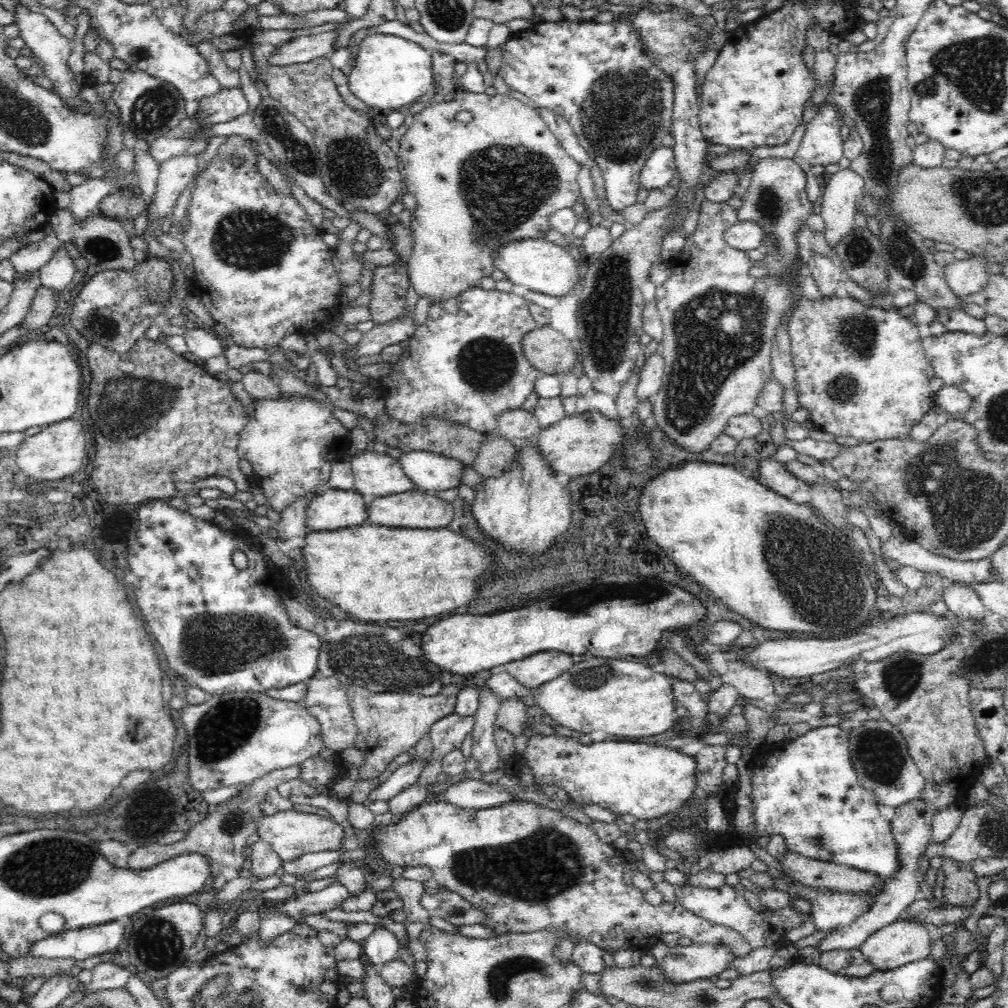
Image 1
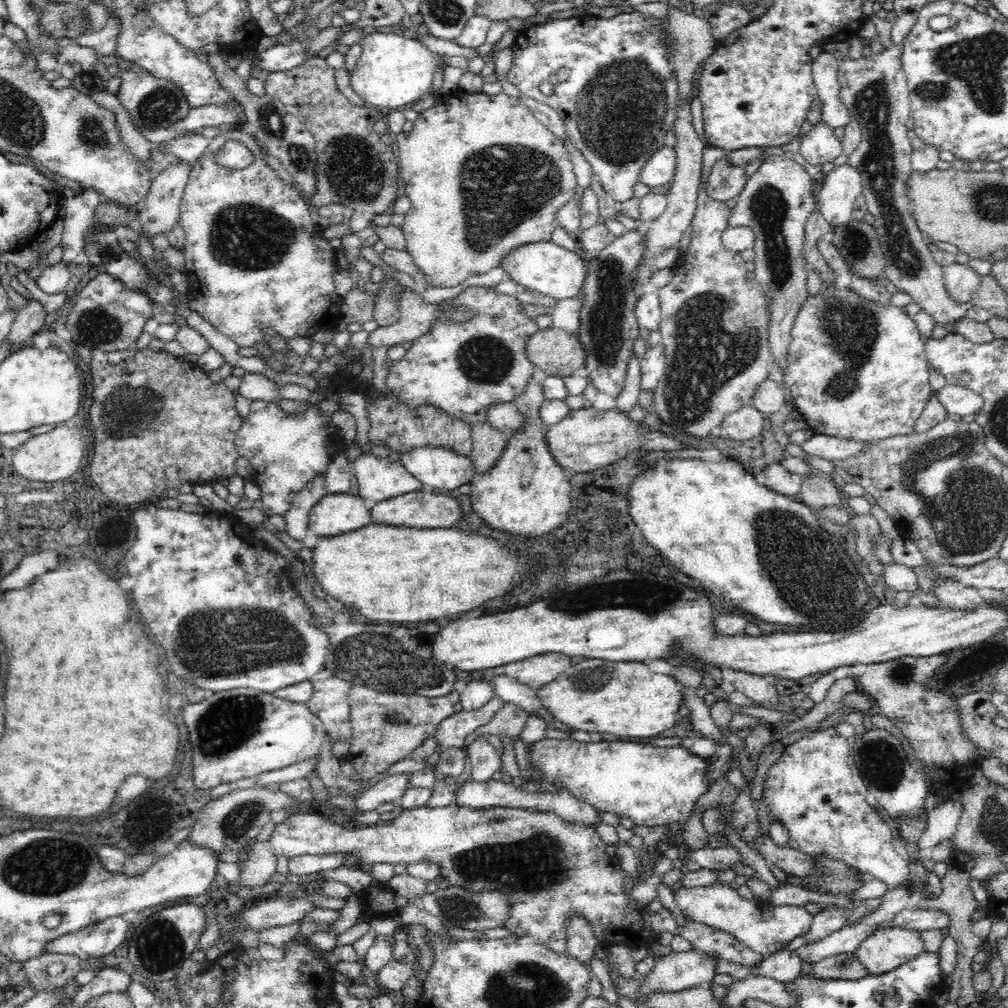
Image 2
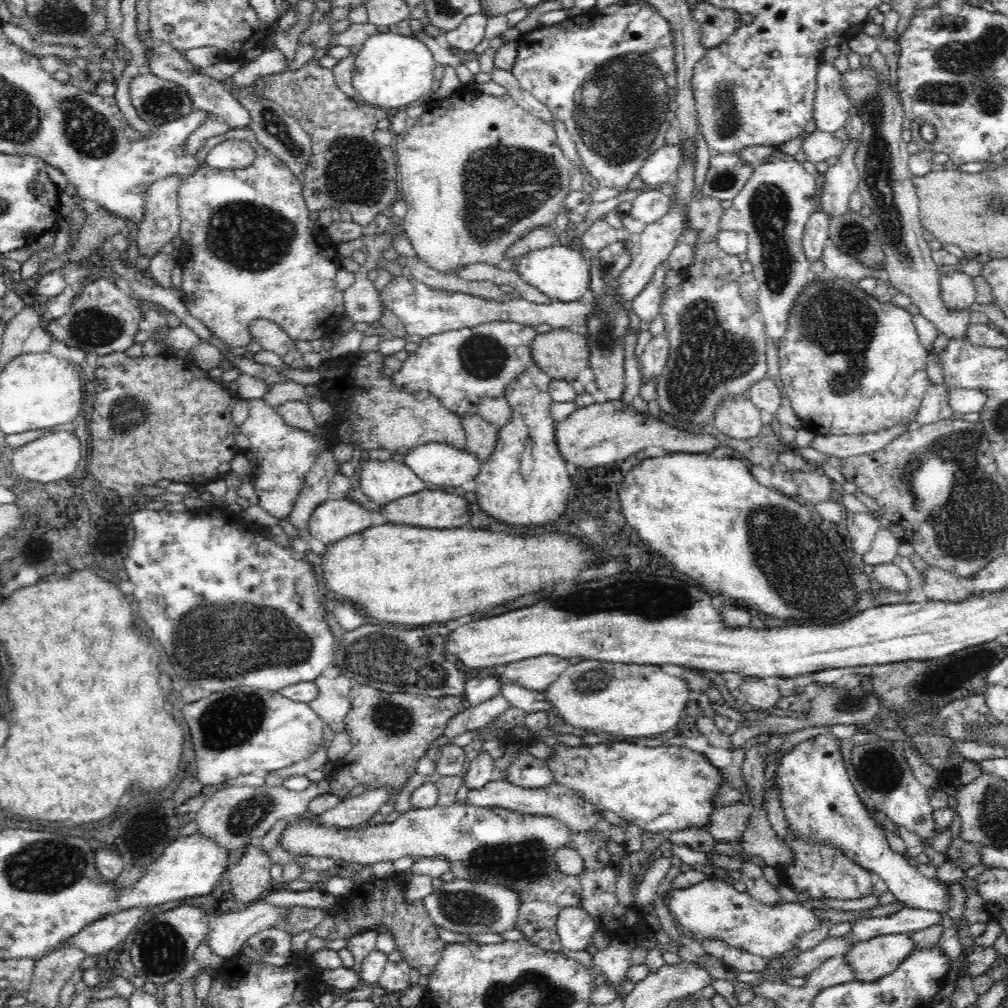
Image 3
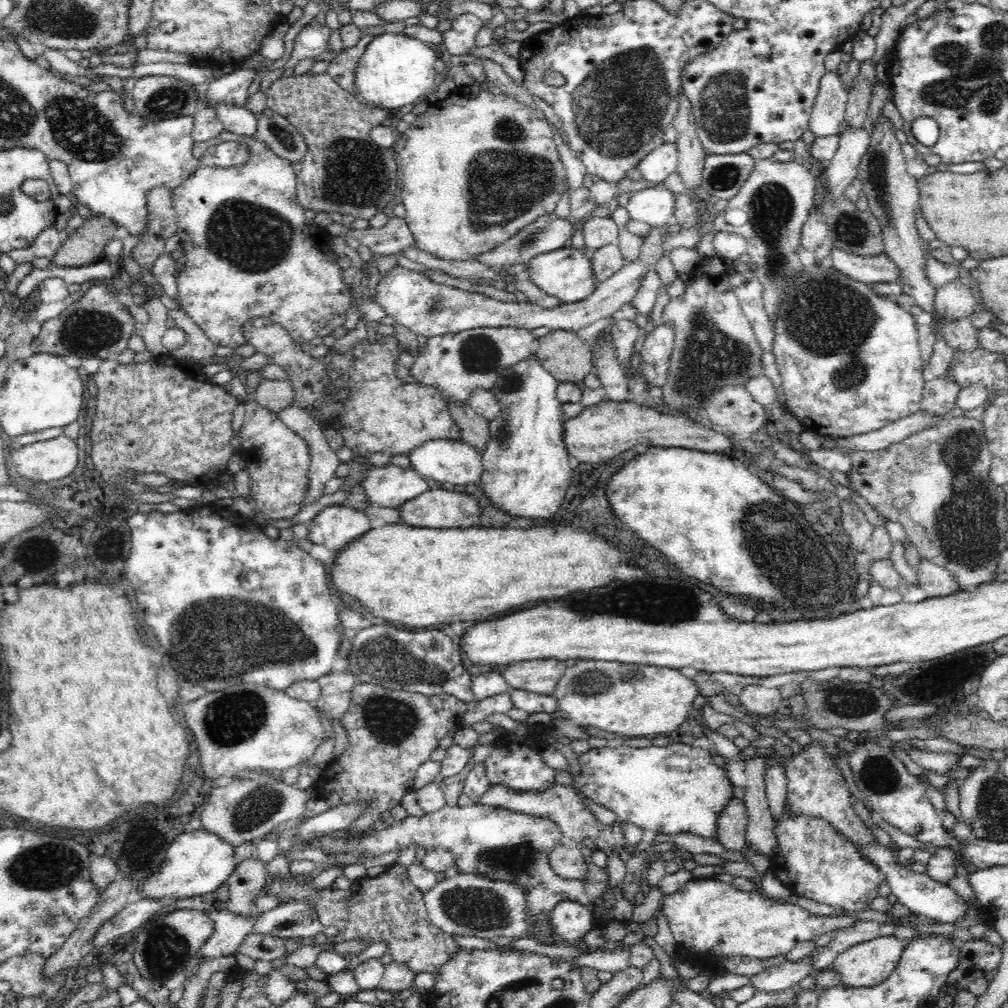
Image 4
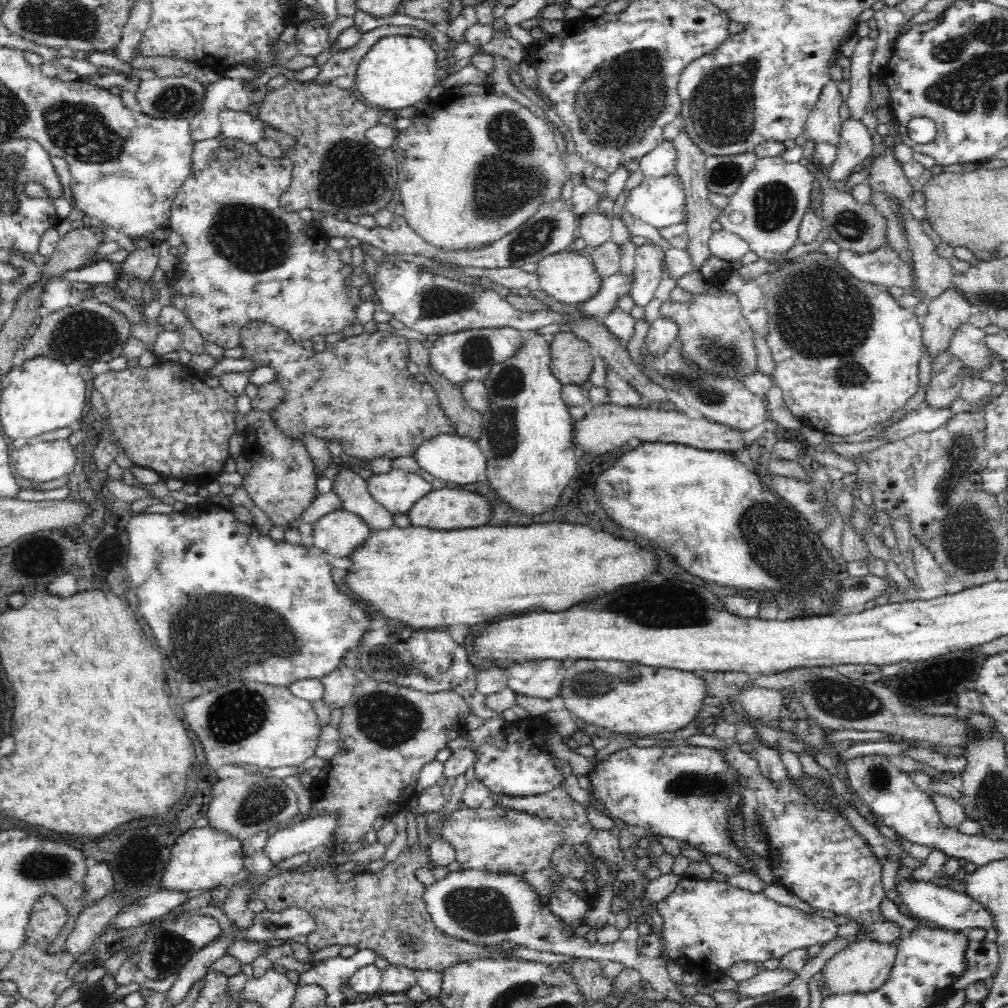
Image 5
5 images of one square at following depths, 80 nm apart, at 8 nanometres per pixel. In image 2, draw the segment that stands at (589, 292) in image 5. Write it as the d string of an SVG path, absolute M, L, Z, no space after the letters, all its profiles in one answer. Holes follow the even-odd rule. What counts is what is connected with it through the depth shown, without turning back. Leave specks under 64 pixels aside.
M554 241L526 243L511 250L499 264L507 278L534 293L551 296L556 301L581 295L581 288L587 273L587 256L580 251L568 251Z

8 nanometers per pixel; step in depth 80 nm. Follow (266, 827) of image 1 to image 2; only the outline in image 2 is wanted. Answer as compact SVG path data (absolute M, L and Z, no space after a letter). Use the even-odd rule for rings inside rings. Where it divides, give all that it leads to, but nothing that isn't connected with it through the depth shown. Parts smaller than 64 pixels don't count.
M456 804L441 807L421 806L403 810L400 816L388 823L378 822L364 825L358 829L347 830L344 825L332 823L324 815L310 812L294 812L282 823L275 826L268 838L276 854L287 860L304 854L322 856L322 854L344 854L361 858L367 867L376 863L391 865L410 865L418 862L430 863L440 867L440 873L446 885L460 887L474 893L502 893L510 899L510 916L504 920L503 928L513 935L532 936L541 944L550 947L556 954L567 954L567 923L578 917L590 923L594 937L601 948L610 945L624 945L630 948L649 946L655 943L662 932L680 935L690 941L698 951L716 953L721 959L749 967L764 960L732 934L701 924L684 920L686 924L678 926L674 914L668 908L653 912L646 904L635 900L624 890L625 871L619 862L606 854L607 844L600 839L594 828L559 817L558 814L532 811L522 807L466 808Z

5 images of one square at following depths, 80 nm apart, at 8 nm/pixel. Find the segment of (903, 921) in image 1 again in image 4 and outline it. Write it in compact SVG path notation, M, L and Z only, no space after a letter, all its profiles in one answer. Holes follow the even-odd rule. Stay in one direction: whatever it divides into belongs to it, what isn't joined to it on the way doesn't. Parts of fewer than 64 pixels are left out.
M896 936L877 937L841 952L828 967L840 975L840 982L838 982L840 985L848 987L876 986L878 983L884 982L886 977L896 968L906 946L906 941Z

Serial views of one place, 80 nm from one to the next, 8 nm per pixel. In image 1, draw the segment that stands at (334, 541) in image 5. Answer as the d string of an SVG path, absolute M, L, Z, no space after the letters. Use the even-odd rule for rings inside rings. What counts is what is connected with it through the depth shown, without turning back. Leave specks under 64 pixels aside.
M325 487L316 491L307 509L306 525L316 532L344 530L367 523L367 504L354 489Z

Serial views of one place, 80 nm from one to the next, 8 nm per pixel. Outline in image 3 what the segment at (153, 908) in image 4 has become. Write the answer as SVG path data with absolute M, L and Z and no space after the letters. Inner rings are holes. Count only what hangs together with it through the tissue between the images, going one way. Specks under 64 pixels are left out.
M130 908L95 920L88 924L78 935L66 940L66 947L84 951L85 956L106 954L116 948L138 924L138 920L148 912L148 908Z

